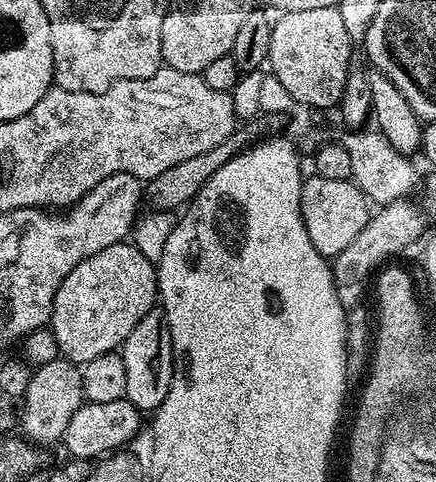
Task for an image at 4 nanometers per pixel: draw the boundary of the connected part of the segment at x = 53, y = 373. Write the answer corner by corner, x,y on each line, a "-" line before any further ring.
60,356
37,367
31,373
29,386
22,397
24,406
22,414
20,410
20,426
22,422
22,430
27,436
25,439
38,446
61,441
68,420
84,401
82,369
77,363

